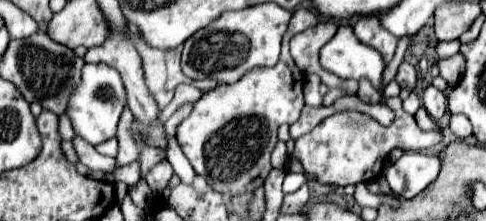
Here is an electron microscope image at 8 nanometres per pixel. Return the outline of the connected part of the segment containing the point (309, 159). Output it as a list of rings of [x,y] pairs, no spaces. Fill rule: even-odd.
[[[399,97],[387,99],[387,105],[395,111],[395,121],[391,127],[381,127],[375,119],[357,111],[341,111],[321,121],[311,133],[299,137],[295,141],[295,155],[303,163],[305,173],[315,175],[317,181],[325,185],[357,185],[381,175],[387,155],[395,147],[401,147],[403,151],[429,153],[443,143],[443,137],[439,133],[423,133],[417,127],[415,117],[407,115],[401,109]]]

